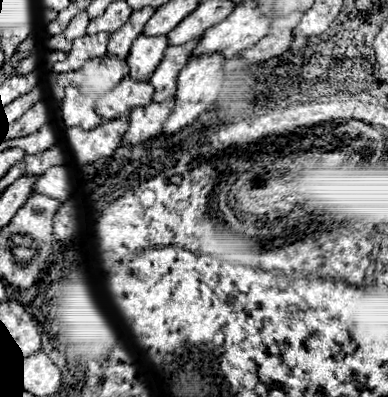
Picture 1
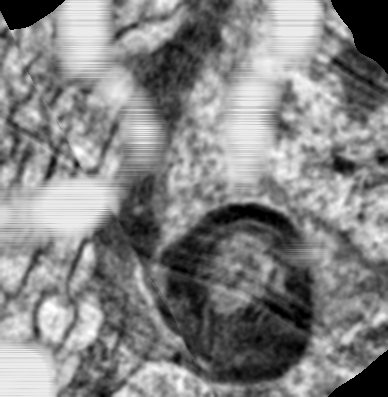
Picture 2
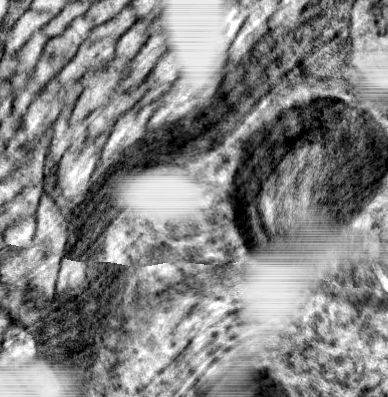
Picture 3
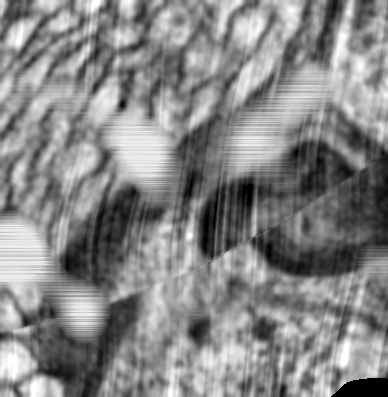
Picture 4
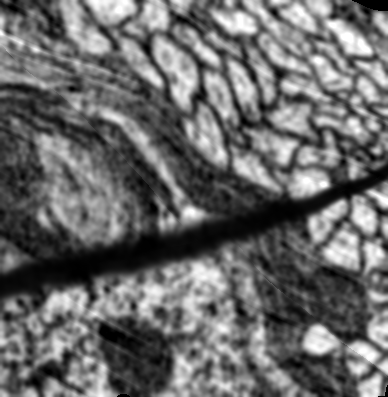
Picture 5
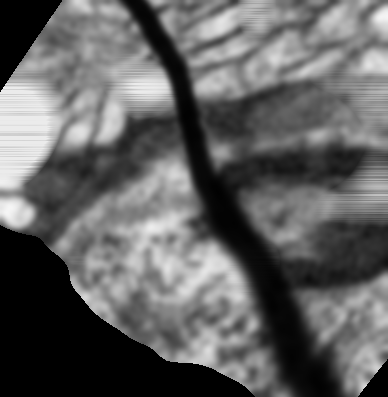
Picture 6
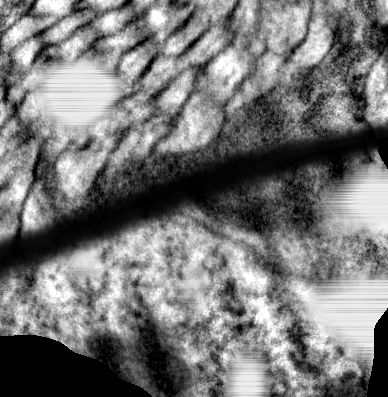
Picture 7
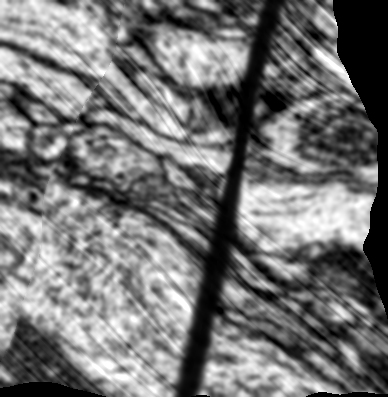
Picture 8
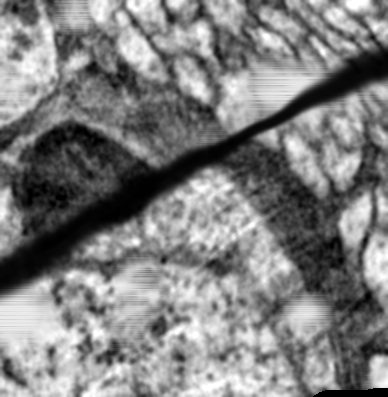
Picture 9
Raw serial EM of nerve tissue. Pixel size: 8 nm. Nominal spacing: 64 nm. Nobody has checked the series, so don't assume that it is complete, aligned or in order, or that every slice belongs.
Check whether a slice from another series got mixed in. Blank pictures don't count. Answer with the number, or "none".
8

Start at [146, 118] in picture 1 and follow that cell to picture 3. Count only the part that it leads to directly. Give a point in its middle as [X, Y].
[127, 132]

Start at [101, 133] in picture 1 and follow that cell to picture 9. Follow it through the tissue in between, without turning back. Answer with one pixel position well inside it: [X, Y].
[343, 168]

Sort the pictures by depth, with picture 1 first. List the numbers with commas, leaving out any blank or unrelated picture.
1, 7, 3, 5, 2, 6, 4, 9

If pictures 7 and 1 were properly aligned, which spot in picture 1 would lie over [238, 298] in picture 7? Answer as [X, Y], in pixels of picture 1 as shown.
[270, 318]

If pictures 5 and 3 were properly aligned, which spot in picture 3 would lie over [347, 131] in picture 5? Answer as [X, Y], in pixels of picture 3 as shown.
[42, 126]

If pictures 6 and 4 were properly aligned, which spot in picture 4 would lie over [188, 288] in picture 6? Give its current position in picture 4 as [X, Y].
[214, 390]

